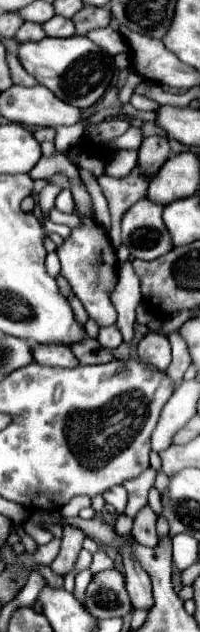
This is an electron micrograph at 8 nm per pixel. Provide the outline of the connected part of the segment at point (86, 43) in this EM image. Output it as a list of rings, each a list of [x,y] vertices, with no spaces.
[[[79,35],[65,37],[65,39],[45,37],[37,43],[21,43],[17,55],[29,75],[33,75],[41,85],[53,91],[61,101],[79,109],[87,109],[95,105],[97,99],[113,83],[113,73],[115,73],[113,55],[97,47],[87,37],[79,37]]]

